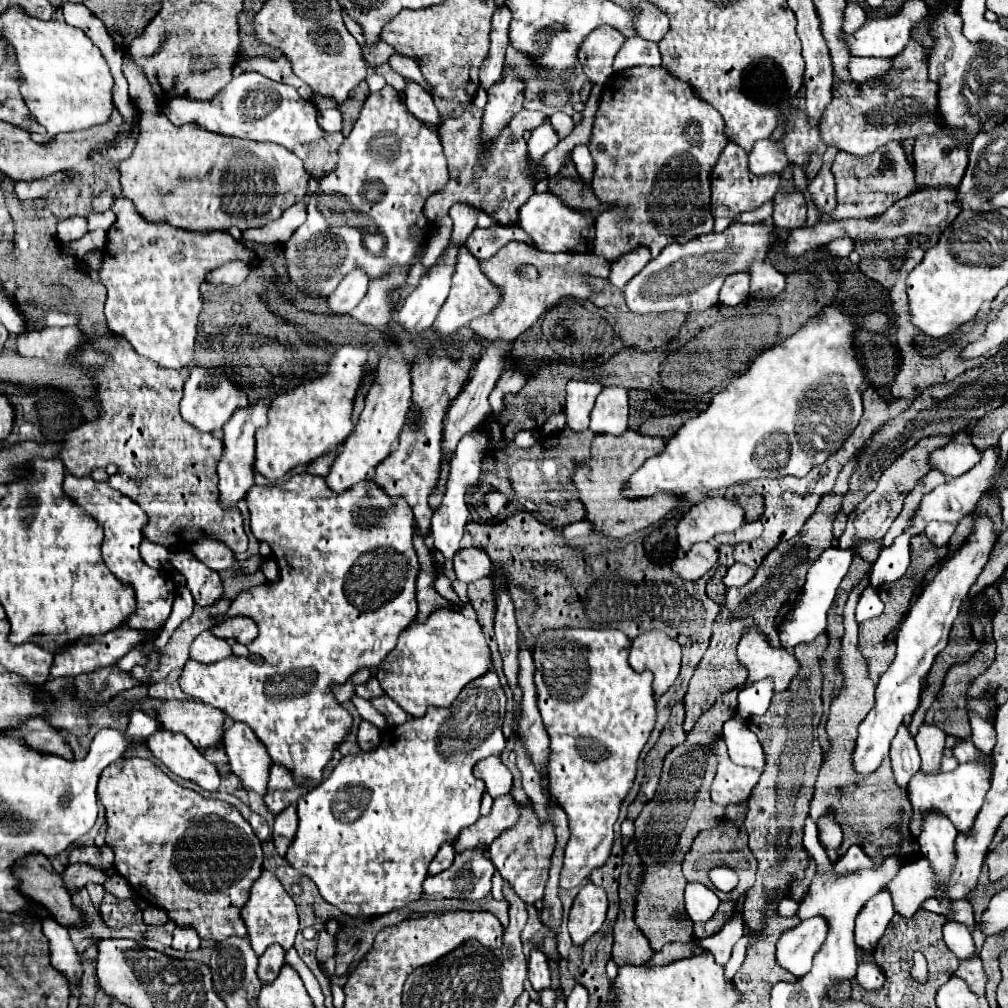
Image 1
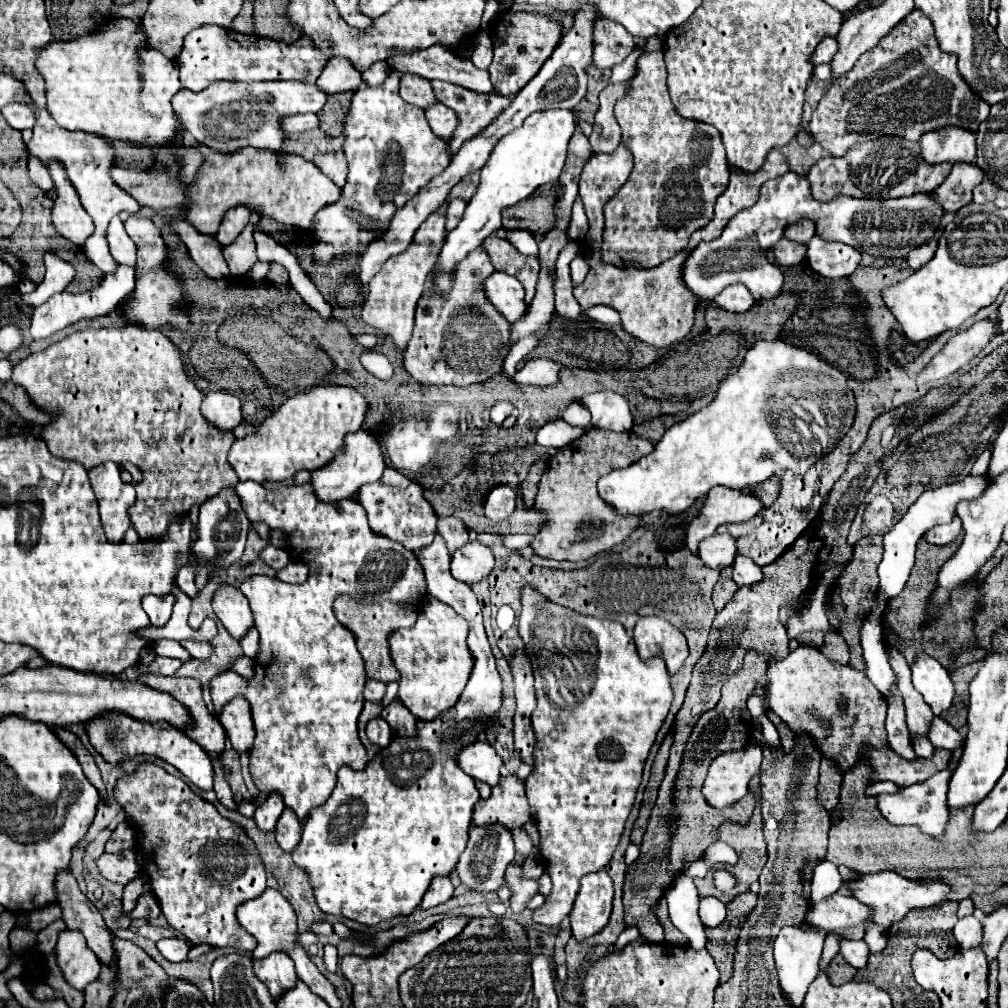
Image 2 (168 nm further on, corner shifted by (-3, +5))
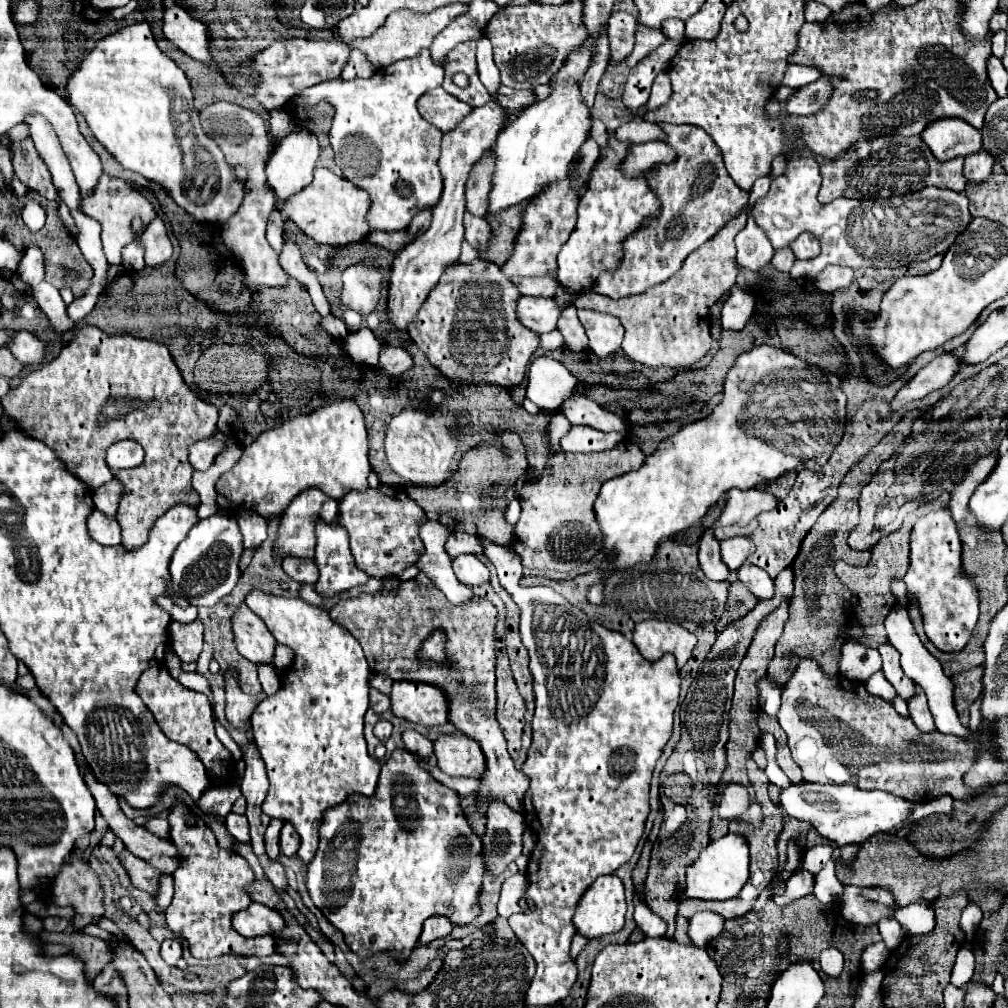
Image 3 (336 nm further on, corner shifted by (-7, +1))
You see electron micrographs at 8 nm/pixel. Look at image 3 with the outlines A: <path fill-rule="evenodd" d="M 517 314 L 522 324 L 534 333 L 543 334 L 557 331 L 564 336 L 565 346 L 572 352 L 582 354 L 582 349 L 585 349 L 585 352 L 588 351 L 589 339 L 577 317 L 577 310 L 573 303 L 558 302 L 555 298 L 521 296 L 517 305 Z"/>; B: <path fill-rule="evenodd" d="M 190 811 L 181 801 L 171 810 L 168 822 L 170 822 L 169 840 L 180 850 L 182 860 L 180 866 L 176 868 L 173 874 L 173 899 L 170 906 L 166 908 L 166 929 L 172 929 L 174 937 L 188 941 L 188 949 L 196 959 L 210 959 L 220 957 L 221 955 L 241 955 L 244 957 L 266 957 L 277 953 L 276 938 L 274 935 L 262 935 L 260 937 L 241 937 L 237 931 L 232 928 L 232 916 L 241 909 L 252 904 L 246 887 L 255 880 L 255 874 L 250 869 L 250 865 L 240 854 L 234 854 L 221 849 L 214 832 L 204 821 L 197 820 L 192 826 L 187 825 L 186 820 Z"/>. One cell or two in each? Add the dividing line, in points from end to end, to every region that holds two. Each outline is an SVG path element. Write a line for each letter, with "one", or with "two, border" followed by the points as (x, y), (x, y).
A: two, border (572, 304), (559, 316), (556, 330)
B: one

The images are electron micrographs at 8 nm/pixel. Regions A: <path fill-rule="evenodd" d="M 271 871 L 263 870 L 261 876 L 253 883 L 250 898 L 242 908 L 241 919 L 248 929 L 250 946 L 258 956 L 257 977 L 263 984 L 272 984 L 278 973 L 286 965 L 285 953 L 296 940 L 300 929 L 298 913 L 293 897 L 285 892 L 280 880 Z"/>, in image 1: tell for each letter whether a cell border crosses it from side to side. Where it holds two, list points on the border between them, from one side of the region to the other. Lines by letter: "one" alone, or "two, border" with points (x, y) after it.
A: two, border (286, 950), (274, 943), (269, 945), (258, 957)

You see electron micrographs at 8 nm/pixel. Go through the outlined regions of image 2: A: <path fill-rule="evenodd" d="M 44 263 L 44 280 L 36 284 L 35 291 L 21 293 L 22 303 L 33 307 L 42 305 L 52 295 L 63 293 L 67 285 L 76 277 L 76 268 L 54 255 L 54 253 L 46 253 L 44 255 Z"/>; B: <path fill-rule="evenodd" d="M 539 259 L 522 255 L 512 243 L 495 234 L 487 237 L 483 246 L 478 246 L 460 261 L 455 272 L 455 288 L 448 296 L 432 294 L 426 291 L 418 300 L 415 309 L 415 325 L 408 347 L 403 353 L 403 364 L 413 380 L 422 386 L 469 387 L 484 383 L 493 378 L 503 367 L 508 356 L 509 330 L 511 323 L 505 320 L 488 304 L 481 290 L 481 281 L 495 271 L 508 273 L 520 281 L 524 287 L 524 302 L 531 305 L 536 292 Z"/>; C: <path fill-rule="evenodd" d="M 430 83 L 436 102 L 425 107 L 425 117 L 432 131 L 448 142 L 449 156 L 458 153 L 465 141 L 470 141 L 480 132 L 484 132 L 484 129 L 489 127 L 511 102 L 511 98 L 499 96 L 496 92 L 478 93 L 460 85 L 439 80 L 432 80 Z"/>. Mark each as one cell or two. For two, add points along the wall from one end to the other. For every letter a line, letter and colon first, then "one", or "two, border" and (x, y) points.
A: one
B: two, border (483, 245), (490, 257), (494, 269)
C: two, border (436, 102), (439, 101), (444, 104), (455, 114), (455, 128), (448, 142)

